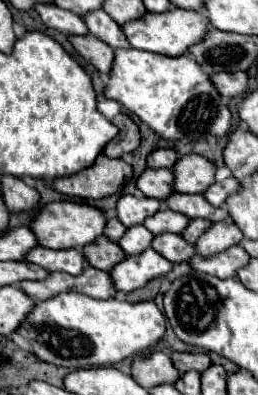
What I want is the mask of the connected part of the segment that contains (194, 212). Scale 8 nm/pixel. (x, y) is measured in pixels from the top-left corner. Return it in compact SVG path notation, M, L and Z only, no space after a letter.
M175 191L175 195L171 195L171 199L163 201L163 205L167 205L167 209L179 211L191 219L201 217L201 219L209 219L209 221L223 221L229 217L227 211L207 203L207 199L203 195L183 195L183 193Z

